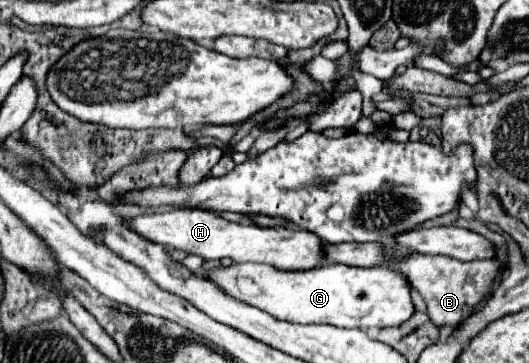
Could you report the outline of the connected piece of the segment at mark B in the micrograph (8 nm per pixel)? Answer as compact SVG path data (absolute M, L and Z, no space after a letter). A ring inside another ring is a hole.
M413 252L409 260L401 260L401 264L389 264L389 268L397 268L409 284L425 298L427 312L437 326L451 326L457 328L477 306L485 302L491 294L493 280L499 272L497 260L473 260L473 262L459 262L447 256L427 256Z

